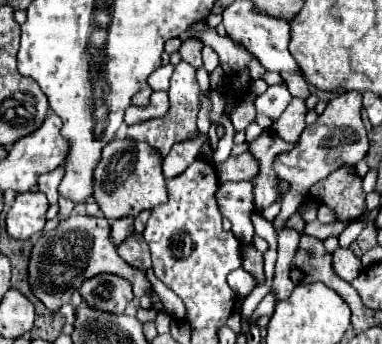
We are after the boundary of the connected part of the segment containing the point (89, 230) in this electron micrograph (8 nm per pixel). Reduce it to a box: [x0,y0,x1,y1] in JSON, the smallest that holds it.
[28,215,164,313]

